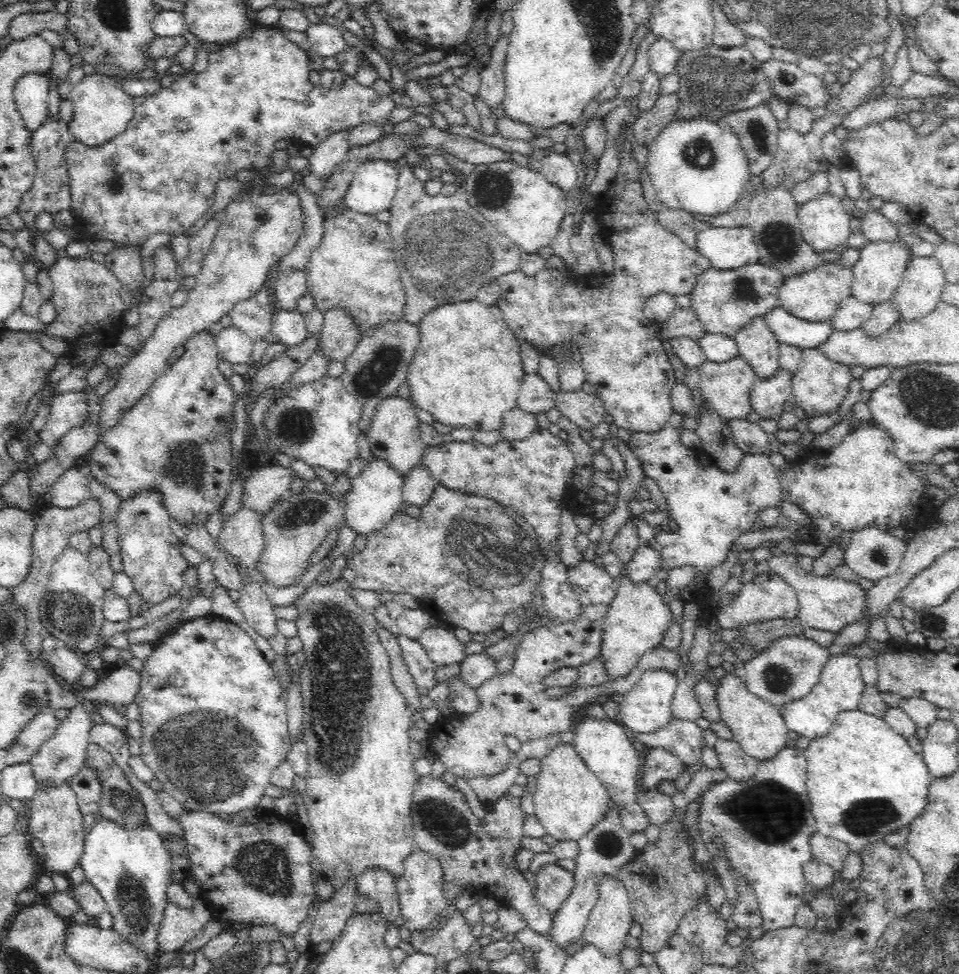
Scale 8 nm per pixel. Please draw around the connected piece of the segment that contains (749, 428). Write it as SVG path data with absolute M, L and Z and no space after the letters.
M732 419L730 427L734 433L734 439L738 446L746 454L770 454L770 443L768 443L768 432L756 422L747 419Z

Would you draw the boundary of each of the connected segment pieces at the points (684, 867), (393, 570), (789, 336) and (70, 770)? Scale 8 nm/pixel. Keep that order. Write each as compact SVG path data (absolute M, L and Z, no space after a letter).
M674 815L660 826L659 840L645 846L644 856L635 854L632 861L616 872L628 889L633 920L642 928L641 947L647 953L658 952L677 933L680 919L704 888L704 879L694 871L688 844L678 839L678 832L685 829L684 822Z
M442 484L435 486L420 518L414 519L398 512L367 541L362 551L349 558L341 574L356 590L388 595L408 594L418 601L422 610L446 620L453 628L466 628L472 634L498 629L504 613L516 606L530 604L538 589L544 564L535 533L515 514L502 504L449 490Z
M780 306L769 312L766 319L778 341L801 349L822 346L835 330L832 320L804 320Z
M76 706L70 709L68 718L61 721L60 728L56 737L47 743L36 756L31 759L32 772L35 780L40 780L48 775L56 777L58 780L70 781L81 770L82 763L85 759L86 748L91 743L89 740L89 732L92 728L92 721L86 713L84 707Z

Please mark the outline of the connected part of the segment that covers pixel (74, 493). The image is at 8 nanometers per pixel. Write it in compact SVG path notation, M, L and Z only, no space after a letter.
M75 466L66 470L48 494L49 506L71 510L90 498L91 489L88 480Z

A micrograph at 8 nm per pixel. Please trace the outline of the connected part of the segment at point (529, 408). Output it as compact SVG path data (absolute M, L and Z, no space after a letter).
M539 372L525 373L518 392L518 407L528 413L548 412L555 407L556 394Z

